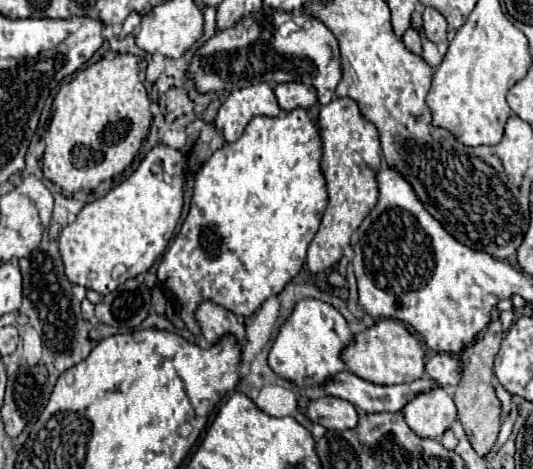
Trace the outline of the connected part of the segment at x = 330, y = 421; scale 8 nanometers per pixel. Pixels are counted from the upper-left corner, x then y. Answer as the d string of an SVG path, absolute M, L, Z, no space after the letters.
M323 396L319 400L315 398L309 400L305 408L305 418L329 430L351 430L357 424L357 410L347 400Z

